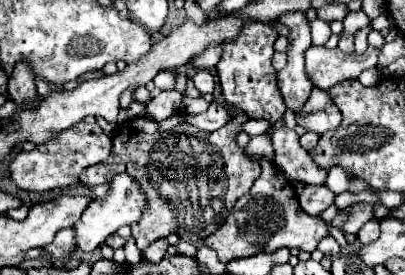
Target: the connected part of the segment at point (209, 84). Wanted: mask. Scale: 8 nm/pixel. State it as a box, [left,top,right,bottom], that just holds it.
[192,70,216,94]

